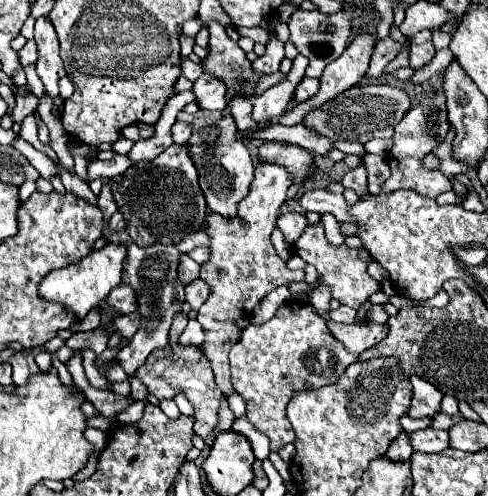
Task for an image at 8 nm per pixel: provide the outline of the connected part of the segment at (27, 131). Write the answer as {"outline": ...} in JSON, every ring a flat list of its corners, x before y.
{"outline":[[33,114,28,115,21,123,19,132,21,138,31,143,35,149,48,155,53,161,58,161,57,154,49,147,40,142,38,138,38,126]]}

